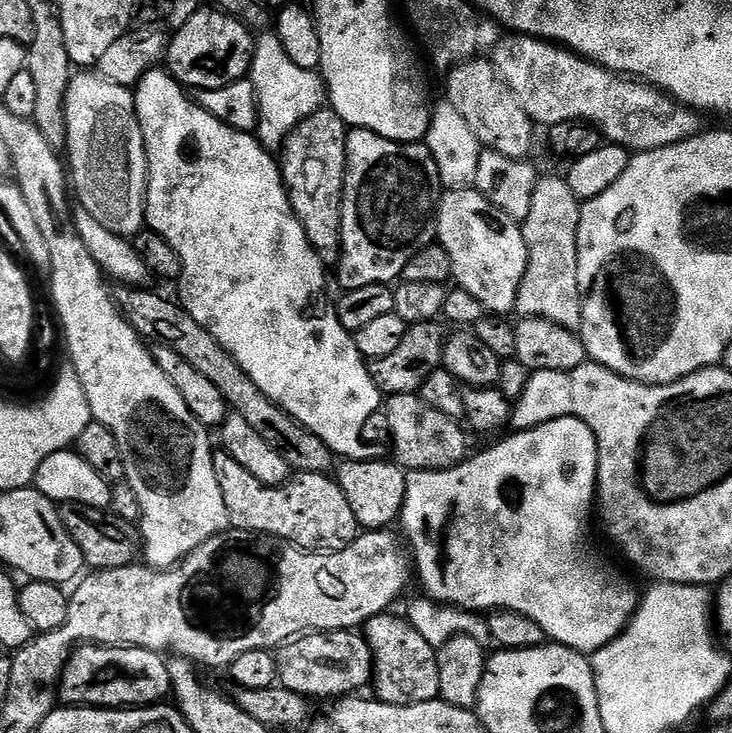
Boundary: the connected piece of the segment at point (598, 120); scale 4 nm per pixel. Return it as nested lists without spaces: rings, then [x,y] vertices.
[[[504,34],[490,53],[500,77],[510,86],[514,98],[537,125],[584,120],[607,143],[627,148],[629,153],[665,148],[700,135],[701,113],[679,104],[666,92],[650,84],[625,78],[603,68],[585,56],[535,36]]]

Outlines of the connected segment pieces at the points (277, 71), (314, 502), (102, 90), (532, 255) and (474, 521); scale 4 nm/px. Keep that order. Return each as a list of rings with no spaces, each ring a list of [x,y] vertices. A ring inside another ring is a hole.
[[[272,30],[255,37],[248,79],[256,94],[256,137],[269,150],[279,149],[285,137],[310,114],[322,108],[327,99],[327,88],[319,71],[306,71],[295,65]]]
[[[220,450],[213,455],[214,474],[218,474],[218,487],[222,490],[222,499],[226,502],[226,514],[229,525],[238,532],[255,532],[257,536],[274,536],[277,540],[295,544],[297,548],[313,552],[337,552],[350,542],[354,542],[362,529],[358,518],[354,518],[354,510],[350,510],[350,502],[346,502],[346,494],[342,494],[339,484],[331,475],[322,472],[296,472],[286,483],[277,488],[266,486],[254,478]]]
[[[96,70],[77,71],[66,90],[64,118],[66,153],[68,152],[66,168],[70,173],[70,188],[75,203],[106,230],[118,236],[136,237],[146,224],[148,155],[142,138],[142,126],[138,122],[133,89],[118,82],[110,82]]]
[[[541,177],[535,186],[530,212],[522,222],[524,241],[528,251],[526,274],[522,278],[522,286],[518,290],[515,315],[520,318],[533,316],[570,328],[579,329],[583,324],[582,302],[578,286],[578,222],[581,221],[581,201],[570,190],[567,179],[563,177]]]
[[[573,416],[558,418],[554,422],[546,422],[537,428],[531,428],[525,432],[513,431],[512,436],[505,435],[501,444],[488,448],[485,452],[469,455],[458,466],[447,468],[441,472],[418,472],[415,470],[407,473],[406,494],[404,505],[400,511],[399,527],[404,527],[408,535],[407,547],[410,549],[411,559],[414,561],[414,572],[418,577],[418,584],[425,588],[423,590],[429,597],[438,598],[442,605],[451,605],[454,608],[465,609],[479,614],[487,613],[489,610],[503,610],[506,612],[517,612],[526,614],[538,626],[542,626],[545,637],[549,641],[572,648],[576,652],[591,654],[602,650],[614,638],[618,638],[621,632],[627,628],[638,607],[638,592],[632,589],[632,584],[620,572],[614,569],[604,569],[604,560],[596,552],[588,549],[588,540],[584,537],[584,523],[593,519],[594,505],[598,500],[596,490],[596,471],[598,470],[598,450],[596,439],[582,422]]]

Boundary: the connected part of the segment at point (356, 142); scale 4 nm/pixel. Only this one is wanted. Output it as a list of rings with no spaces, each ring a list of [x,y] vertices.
[[[353,128],[346,142],[346,174],[340,219],[340,258],[335,269],[344,292],[358,290],[358,286],[391,285],[399,281],[406,270],[406,262],[426,245],[437,239],[436,210],[440,206],[442,185],[438,166],[427,143],[403,144],[382,138],[365,128]]]

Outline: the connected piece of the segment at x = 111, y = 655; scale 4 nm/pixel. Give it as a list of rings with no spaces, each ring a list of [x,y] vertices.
[[[81,644],[70,654],[60,675],[58,700],[64,706],[86,708],[146,708],[159,704],[172,691],[168,660],[145,648],[110,648]]]

